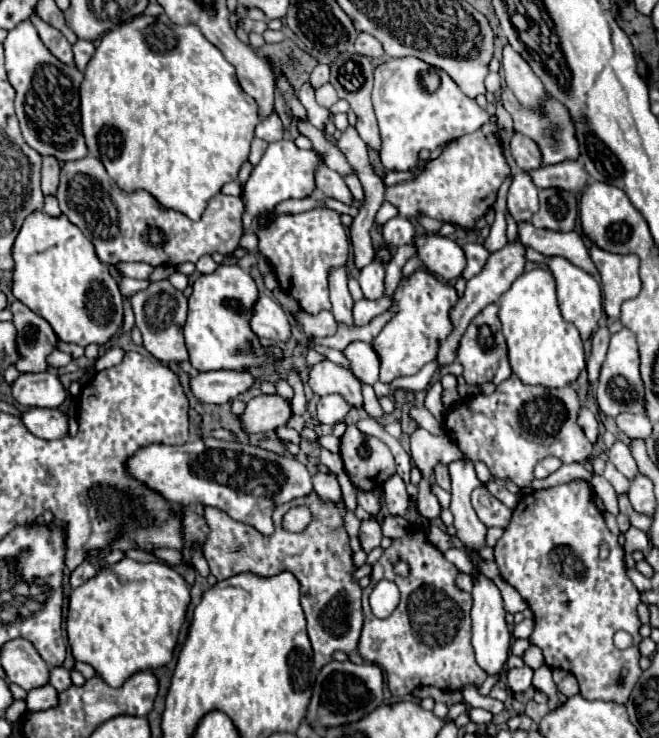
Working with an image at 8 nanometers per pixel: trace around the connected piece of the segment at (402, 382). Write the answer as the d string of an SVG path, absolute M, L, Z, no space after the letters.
M430 363L430 365L424 365L416 375L410 375L410 377L400 377L393 380L390 383L391 389L398 388L408 389L408 391L424 391L434 375L434 371L438 369L438 363Z

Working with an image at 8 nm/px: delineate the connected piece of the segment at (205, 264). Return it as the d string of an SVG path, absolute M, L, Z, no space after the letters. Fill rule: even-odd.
M210 255L203 256L195 264L196 270L201 274L210 274L214 272L219 265L212 259Z

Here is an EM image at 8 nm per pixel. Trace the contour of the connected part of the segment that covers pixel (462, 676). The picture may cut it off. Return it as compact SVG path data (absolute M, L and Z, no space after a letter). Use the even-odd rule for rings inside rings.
M410 529L404 537L392 539L392 545L388 549L384 549L382 557L378 559L378 563L372 567L370 573L370 587L362 591L362 607L364 607L364 629L358 641L358 653L366 659L372 661L376 665L382 667L382 671L386 673L386 681L388 681L388 689L392 695L410 695L414 689L430 685L430 687L438 687L442 691L460 691L464 685L474 683L476 687L482 685L482 681L488 677L476 663L474 659L474 649L470 643L470 605L472 605L472 595L464 593L456 587L454 579L456 579L458 571L456 567L446 561L446 557L442 555L442 551L438 551L426 537L426 531L422 529ZM396 561L406 561L410 567L410 573L406 577L398 575L394 571L394 563ZM380 579L390 579L400 587L400 605L396 607L396 611L386 617L386 619L378 619L370 605L368 605L368 595L370 589L380 581Z

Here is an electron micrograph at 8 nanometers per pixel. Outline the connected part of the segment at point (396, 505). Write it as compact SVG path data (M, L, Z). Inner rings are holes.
M392 475L384 489L384 503L388 507L390 515L404 515L408 509L408 493L404 487L404 481L398 475Z

